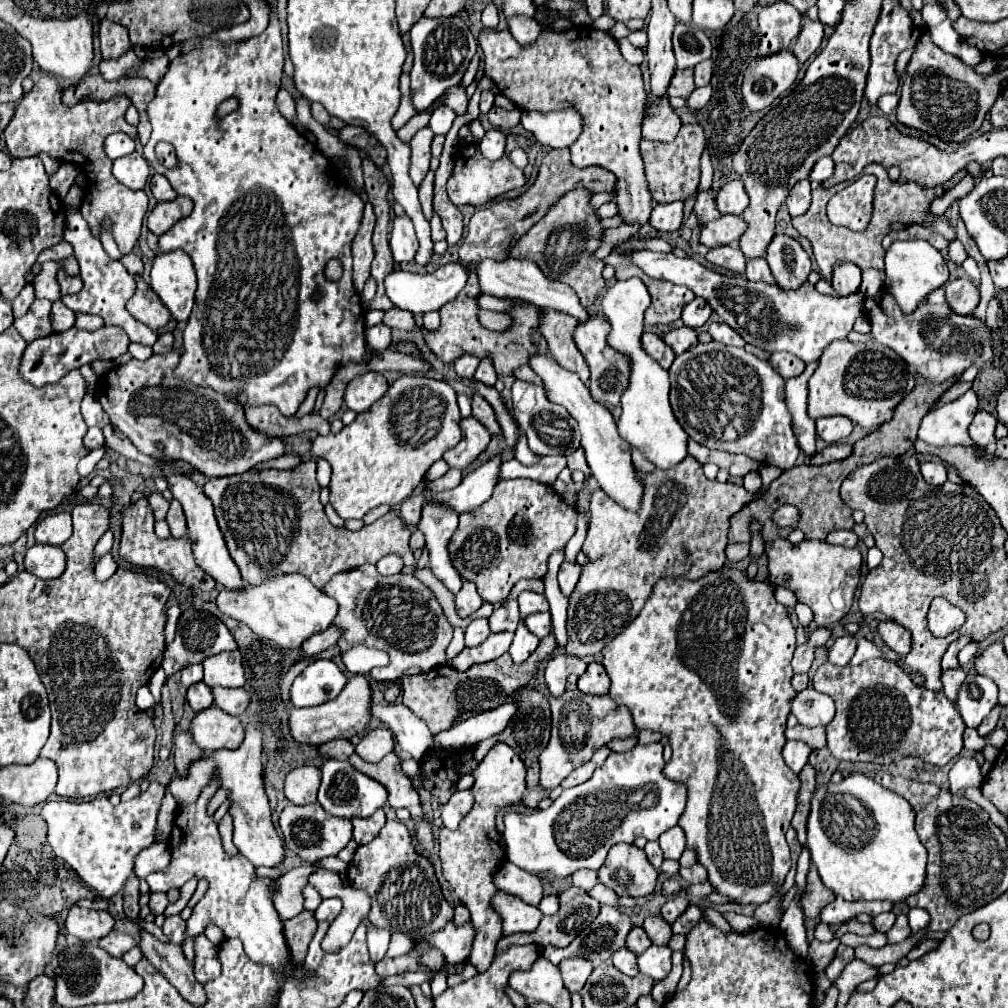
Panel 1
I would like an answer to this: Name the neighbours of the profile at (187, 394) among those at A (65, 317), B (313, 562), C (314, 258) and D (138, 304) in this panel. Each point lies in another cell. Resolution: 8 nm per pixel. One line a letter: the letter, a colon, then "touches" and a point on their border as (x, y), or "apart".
A: apart
B: touches (230, 474)
C: touches (201, 386)
D: apart

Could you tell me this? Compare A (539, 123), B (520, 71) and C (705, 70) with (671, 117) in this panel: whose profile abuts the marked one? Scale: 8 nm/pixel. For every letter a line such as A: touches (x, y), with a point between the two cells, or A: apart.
A: apart
B: touches (642, 121)
C: apart

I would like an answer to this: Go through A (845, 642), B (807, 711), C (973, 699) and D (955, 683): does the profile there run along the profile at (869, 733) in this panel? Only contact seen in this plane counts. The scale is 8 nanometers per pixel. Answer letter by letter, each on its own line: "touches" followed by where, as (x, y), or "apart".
A: touches (837, 664)
B: touches (831, 698)
C: touches (959, 714)
D: touches (947, 697)

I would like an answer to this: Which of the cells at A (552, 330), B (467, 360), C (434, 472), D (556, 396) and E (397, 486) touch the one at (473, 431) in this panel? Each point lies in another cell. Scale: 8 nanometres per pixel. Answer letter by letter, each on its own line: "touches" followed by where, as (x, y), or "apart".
A: apart
B: apart
C: touches (446, 462)
D: apart
E: touches (458, 442)

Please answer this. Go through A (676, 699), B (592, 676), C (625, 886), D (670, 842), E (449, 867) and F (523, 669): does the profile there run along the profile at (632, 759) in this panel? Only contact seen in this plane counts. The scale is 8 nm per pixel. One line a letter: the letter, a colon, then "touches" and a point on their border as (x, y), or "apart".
A: touches (676, 782)
B: apart
C: touches (610, 849)
D: touches (666, 830)
E: touches (504, 846)
F: apart

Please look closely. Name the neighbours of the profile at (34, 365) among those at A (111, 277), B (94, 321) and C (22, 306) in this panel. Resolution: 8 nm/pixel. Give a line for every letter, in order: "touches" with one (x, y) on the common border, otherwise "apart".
A: touches (121, 328)
B: touches (86, 330)
C: apart

